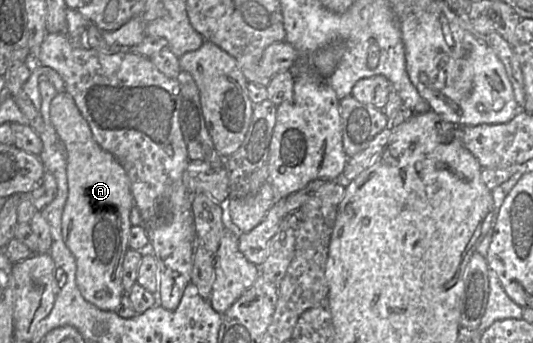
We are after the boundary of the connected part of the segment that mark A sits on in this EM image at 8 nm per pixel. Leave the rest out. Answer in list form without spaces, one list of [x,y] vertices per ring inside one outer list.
[[[66,92],[55,95],[50,104],[50,120],[66,153],[68,196],[62,213],[62,237],[76,260],[76,284],[82,297],[97,308],[116,312],[124,295],[123,260],[129,249],[130,214],[134,207],[129,178],[118,160],[95,141],[88,123]]]

